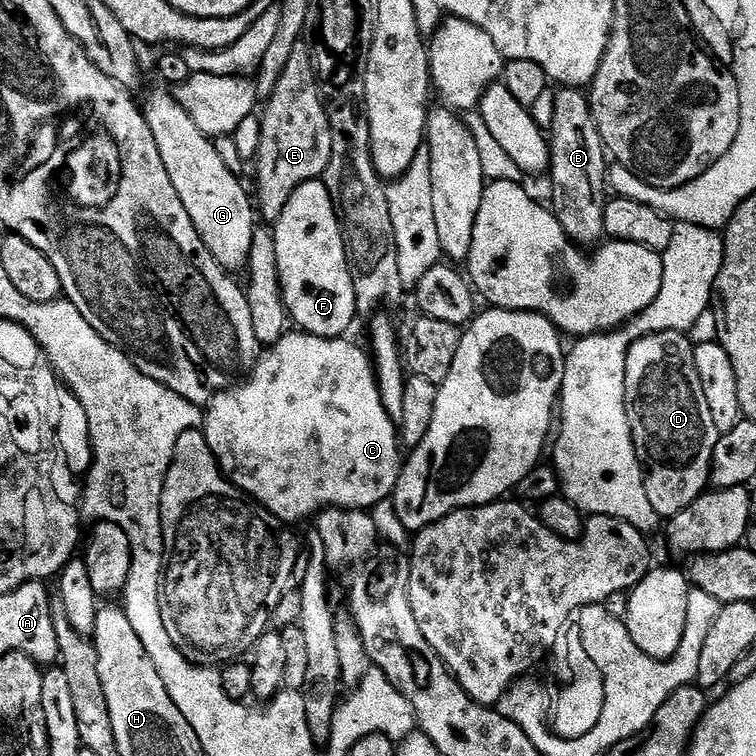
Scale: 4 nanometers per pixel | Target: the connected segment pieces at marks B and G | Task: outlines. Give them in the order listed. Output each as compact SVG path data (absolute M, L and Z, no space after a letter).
M567 86L555 93L552 106L552 123L550 125L550 143L552 145L552 163L550 165L550 177L552 176L552 204L551 211L556 221L562 226L562 230L572 239L577 246L596 246L605 239L604 223L606 222L606 206L609 197L606 192L606 181L609 179L609 161L604 161L606 149L604 139L600 136L598 126L594 122L592 102L587 91Z
M152 92L142 104L158 154L170 174L174 190L178 190L178 198L182 198L182 206L186 206L186 214L190 214L190 222L194 222L210 254L214 254L216 261L229 273L239 273L239 268L241 271L248 267L248 255L258 227L253 197L249 189L247 192L240 185L241 177L222 162L215 143L194 124L179 99L172 96L168 92Z

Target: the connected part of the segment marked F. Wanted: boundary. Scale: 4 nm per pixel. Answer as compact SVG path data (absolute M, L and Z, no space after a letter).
M311 180L298 190L286 202L286 210L274 222L276 249L278 250L278 274L280 275L280 293L284 295L284 305L288 307L291 323L297 329L312 336L321 336L331 340L343 337L344 332L358 316L352 270L348 255L344 249L344 239L340 229L340 217L328 193L328 187L320 180Z

